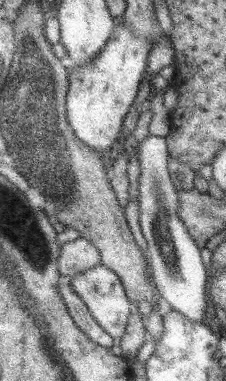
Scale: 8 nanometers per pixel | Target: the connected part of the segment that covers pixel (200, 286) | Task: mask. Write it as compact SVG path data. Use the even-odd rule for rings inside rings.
M148 135L137 147L140 164L139 175L139 223L147 242L153 278L158 290L176 311L187 318L200 321L207 308L210 277L201 256L201 247L189 234L185 222L179 216L182 200L169 174L167 137Z

